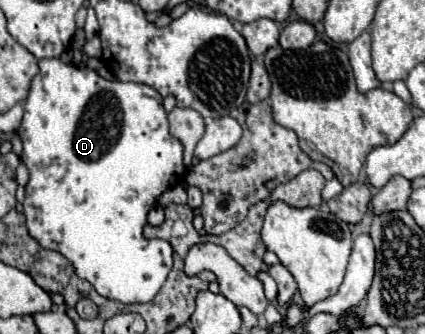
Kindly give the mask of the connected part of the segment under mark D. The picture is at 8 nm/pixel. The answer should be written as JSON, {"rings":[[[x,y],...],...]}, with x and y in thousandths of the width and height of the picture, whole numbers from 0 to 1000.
{"rings":[[[94,177],[89,195],[94,195],[94,213],[75,237],[71,278],[56,302],[56,356],[38,392],[56,428],[56,458],[47,476],[71,512],[71,542],[61,554],[61,596],[52,608],[56,650],[61,650],[61,686],[94,728],[94,740],[146,757],[174,793],[179,823],[202,835],[240,889],[268,895],[282,907],[348,907],[353,895],[362,895],[362,883],[376,871],[381,847],[391,841],[400,799],[405,799],[405,757],[409,751],[405,751],[400,728],[386,716],[344,716],[334,704],[334,680],[344,674],[348,632],[367,614],[372,590],[391,566],[400,566],[409,542],[428,536],[438,518],[438,500],[428,488],[433,440],[395,392],[395,356],[391,356],[391,332],[381,320],[381,284],[348,254],[249,243],[226,213],[212,213],[212,207],[184,201],[184,195],[165,195],[165,189],[146,189],[141,177]]]}

